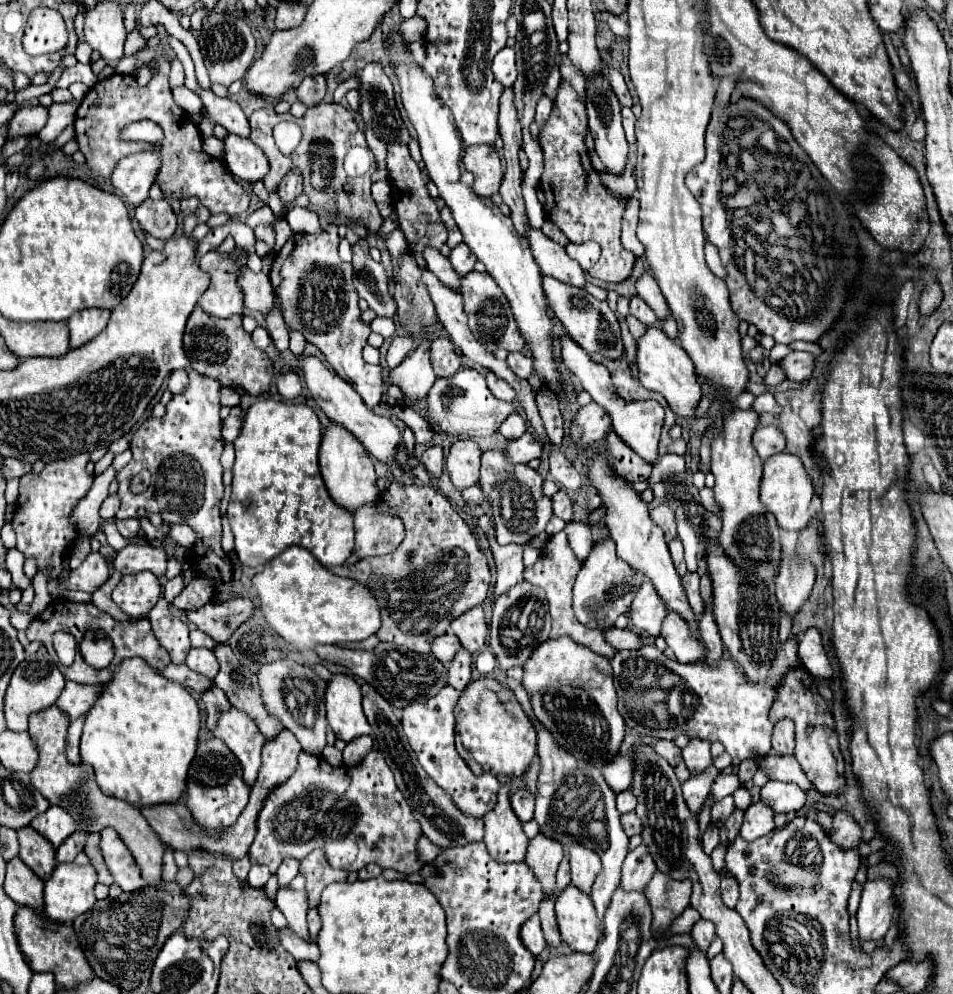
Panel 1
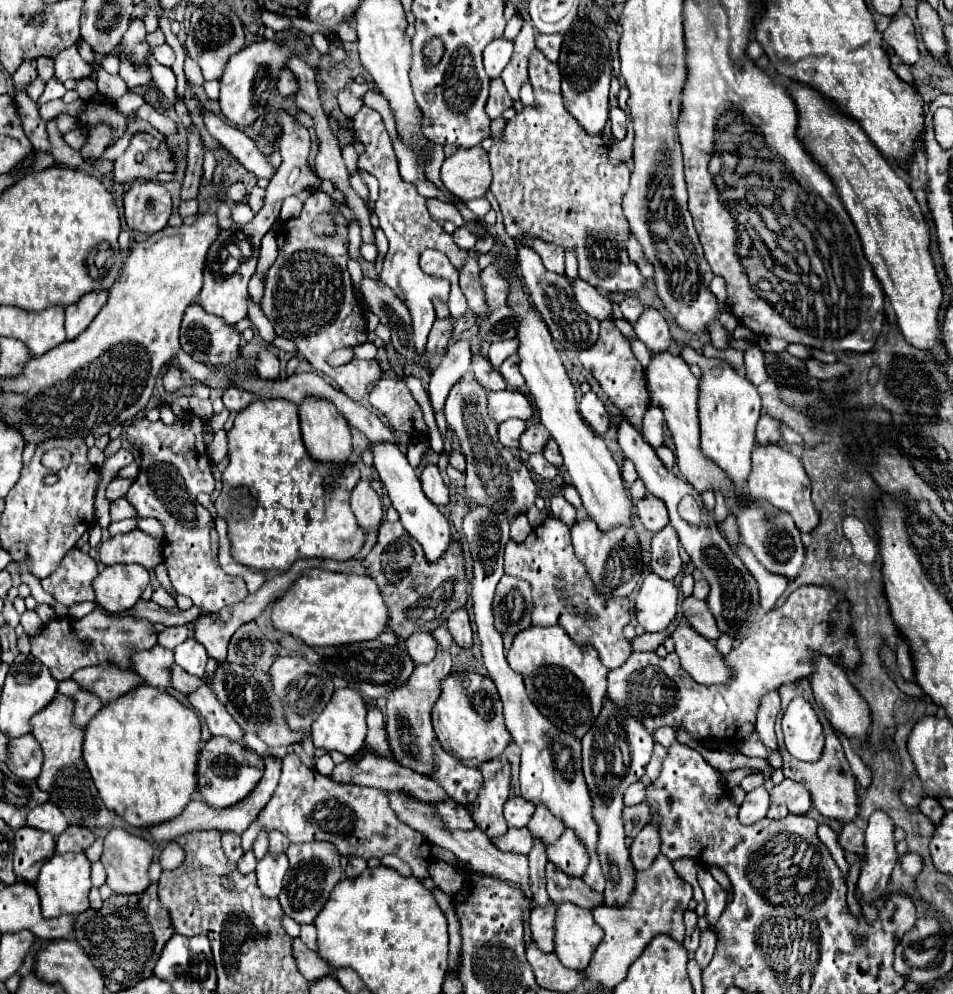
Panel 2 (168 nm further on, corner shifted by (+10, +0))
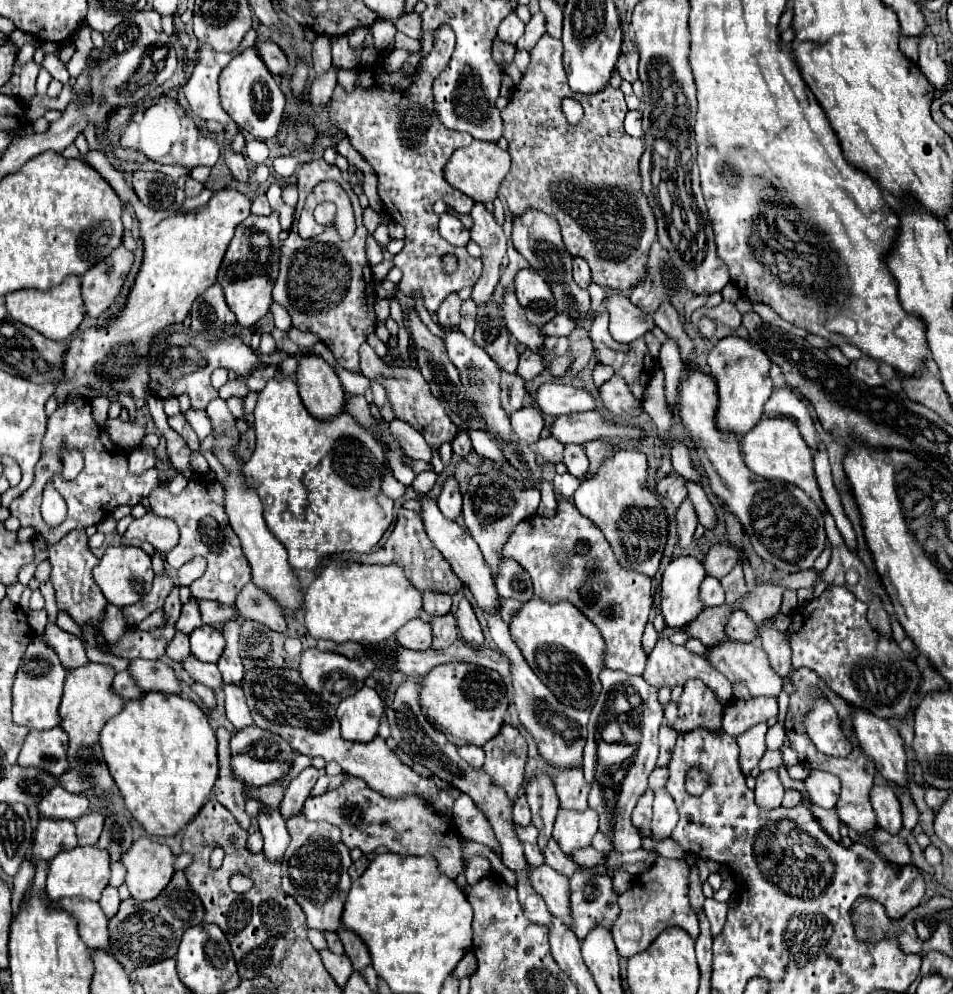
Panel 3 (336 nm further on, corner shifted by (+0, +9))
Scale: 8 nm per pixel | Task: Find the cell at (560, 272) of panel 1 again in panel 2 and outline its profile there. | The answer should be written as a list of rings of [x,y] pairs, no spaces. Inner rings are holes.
[[[575,277],[571,281],[571,287],[573,287],[573,293],[575,293],[575,299],[579,301],[579,305],[583,307],[583,311],[589,317],[595,317],[599,321],[613,317],[611,315],[611,301],[607,297],[603,297],[595,287],[587,285],[581,277]]]

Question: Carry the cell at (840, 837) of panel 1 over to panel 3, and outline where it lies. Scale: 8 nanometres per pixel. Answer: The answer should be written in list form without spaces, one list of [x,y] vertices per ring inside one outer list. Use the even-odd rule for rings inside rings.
[[[875,828],[871,832],[871,838],[873,838],[873,844],[877,848],[879,854],[883,854],[889,862],[893,864],[909,864],[911,862],[911,850],[907,846],[907,840],[905,836],[893,836],[889,832],[885,832],[883,828]]]

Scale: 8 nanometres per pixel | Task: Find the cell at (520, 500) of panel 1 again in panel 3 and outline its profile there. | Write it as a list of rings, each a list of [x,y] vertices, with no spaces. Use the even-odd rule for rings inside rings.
[[[449,328],[449,334],[443,336],[443,342],[445,342],[445,348],[447,348],[447,354],[449,354],[449,360],[457,366],[459,374],[461,374],[461,380],[463,380],[463,386],[471,398],[471,402],[475,404],[475,410],[483,416],[489,432],[497,434],[499,438],[503,440],[517,440],[515,432],[511,430],[511,424],[509,424],[509,416],[505,416],[505,410],[501,408],[501,402],[499,402],[499,368],[497,364],[489,358],[489,354],[483,352],[483,348],[479,348],[475,342],[467,340],[459,328]]]

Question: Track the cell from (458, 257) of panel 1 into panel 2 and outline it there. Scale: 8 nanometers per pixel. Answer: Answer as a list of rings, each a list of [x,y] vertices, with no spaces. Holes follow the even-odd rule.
[[[469,255],[469,261],[463,265],[463,269],[459,269],[459,287],[461,287],[463,295],[467,297],[469,309],[475,315],[485,317],[487,307],[485,307],[485,301],[483,301],[483,287],[481,287],[481,281],[479,281],[479,267],[477,267],[475,257],[471,257],[471,255]]]

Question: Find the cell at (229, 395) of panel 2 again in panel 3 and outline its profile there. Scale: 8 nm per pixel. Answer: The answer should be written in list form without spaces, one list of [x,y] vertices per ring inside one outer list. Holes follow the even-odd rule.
[[[265,364],[265,366],[257,368],[255,372],[251,372],[251,374],[249,374],[249,378],[247,378],[249,390],[255,390],[255,392],[263,390],[263,388],[265,388],[265,384],[267,384],[267,380],[269,380],[269,378],[273,378],[273,376],[275,376],[275,372],[277,372],[277,366],[275,366],[275,364]]]

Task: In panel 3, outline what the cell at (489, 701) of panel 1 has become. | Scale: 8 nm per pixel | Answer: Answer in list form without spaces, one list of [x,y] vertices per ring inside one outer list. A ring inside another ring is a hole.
[[[451,662],[431,668],[431,672],[421,678],[419,704],[433,726],[441,730],[455,746],[483,746],[501,730],[509,700],[497,672],[465,662]]]

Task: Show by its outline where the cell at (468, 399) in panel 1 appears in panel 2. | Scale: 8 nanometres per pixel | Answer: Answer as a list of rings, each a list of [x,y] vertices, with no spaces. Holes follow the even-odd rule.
[[[505,389],[499,393],[489,393],[489,413],[495,423],[507,421],[511,417],[527,421],[533,413],[533,407],[523,393]]]

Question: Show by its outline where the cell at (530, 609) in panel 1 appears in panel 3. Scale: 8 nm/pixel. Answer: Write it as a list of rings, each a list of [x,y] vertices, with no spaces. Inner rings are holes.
[[[501,560],[495,574],[495,586],[501,598],[515,598],[519,602],[533,598],[533,586],[529,574],[515,560]]]

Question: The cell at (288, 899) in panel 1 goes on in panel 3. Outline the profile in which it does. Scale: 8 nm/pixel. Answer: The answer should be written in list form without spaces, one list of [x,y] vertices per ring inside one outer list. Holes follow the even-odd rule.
[[[261,806],[261,812],[257,816],[259,830],[265,838],[265,854],[271,862],[281,860],[287,844],[289,844],[289,834],[285,828],[285,818],[281,816],[279,808],[267,808]]]

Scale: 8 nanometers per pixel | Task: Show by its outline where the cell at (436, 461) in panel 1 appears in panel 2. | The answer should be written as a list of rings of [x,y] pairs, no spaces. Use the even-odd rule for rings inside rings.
[[[427,463],[427,465],[423,467],[419,479],[421,479],[421,485],[423,485],[425,495],[427,495],[435,505],[447,505],[447,501],[449,501],[449,489],[445,487],[443,477],[441,477],[437,465]]]

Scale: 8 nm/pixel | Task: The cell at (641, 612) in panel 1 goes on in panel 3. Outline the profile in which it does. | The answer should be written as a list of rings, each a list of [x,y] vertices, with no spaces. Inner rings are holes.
[[[679,556],[665,568],[659,610],[669,628],[683,628],[705,610],[699,598],[705,576],[703,562],[693,556]]]

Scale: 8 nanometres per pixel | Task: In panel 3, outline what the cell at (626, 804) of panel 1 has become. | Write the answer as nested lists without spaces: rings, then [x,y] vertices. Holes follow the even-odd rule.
[[[663,766],[663,768],[655,768],[653,772],[651,772],[651,776],[649,776],[649,788],[651,790],[655,790],[655,788],[661,788],[663,784],[665,784],[665,780],[669,778],[669,772],[667,772],[667,766]]]

